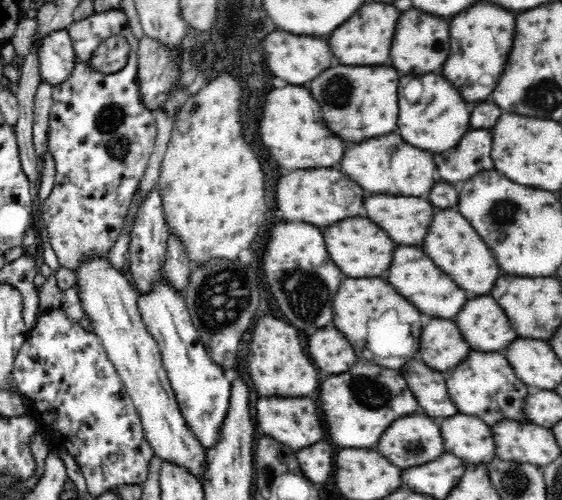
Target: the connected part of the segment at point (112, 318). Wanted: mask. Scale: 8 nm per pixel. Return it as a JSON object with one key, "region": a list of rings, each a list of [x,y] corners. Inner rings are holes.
{"region":[[[106,256],[85,262],[75,272],[75,278],[79,283],[79,298],[83,303],[84,314],[91,321],[91,329],[99,334],[99,340],[103,342],[109,359],[115,365],[128,395],[134,402],[149,443],[150,454],[169,465],[183,469],[200,484],[205,483],[208,470],[206,448],[187,425],[163,366],[162,354],[156,340],[140,320],[140,314],[136,310],[137,289],[133,289],[120,270],[111,268],[106,262]]]}

